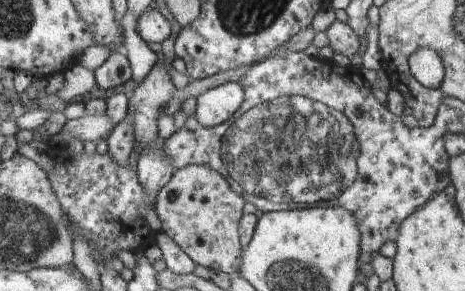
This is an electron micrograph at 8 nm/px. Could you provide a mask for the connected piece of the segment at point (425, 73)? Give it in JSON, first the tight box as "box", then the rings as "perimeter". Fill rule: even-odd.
{"box":[409,47,445,88],"perimeter":[[[430,47],[415,51],[410,57],[409,68],[414,77],[427,88],[439,88],[445,78],[442,55]]]}

